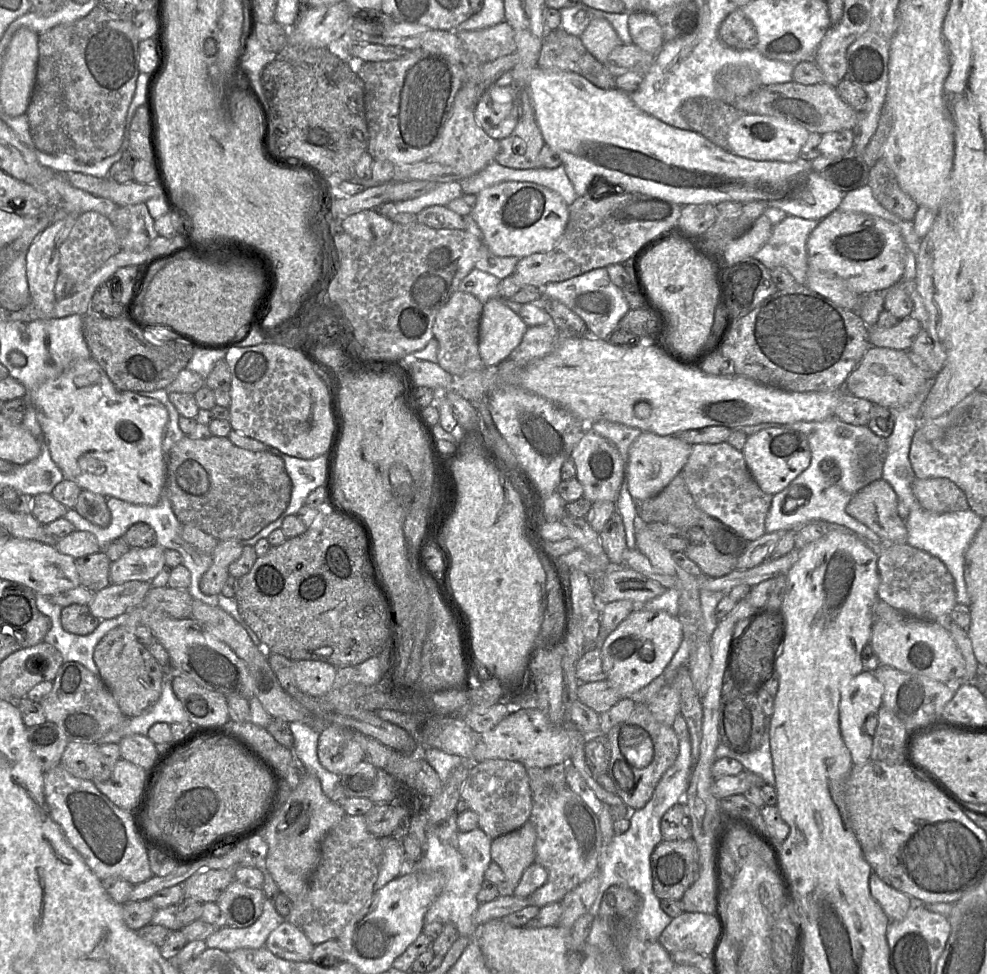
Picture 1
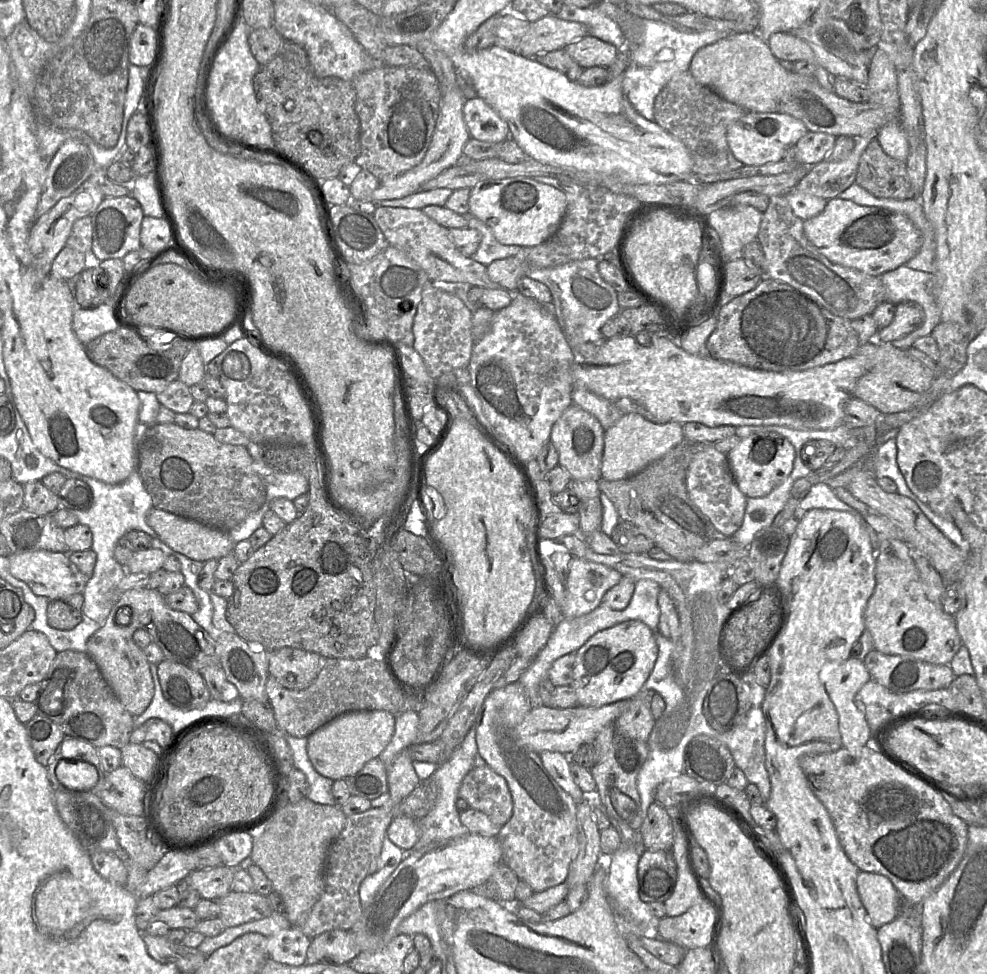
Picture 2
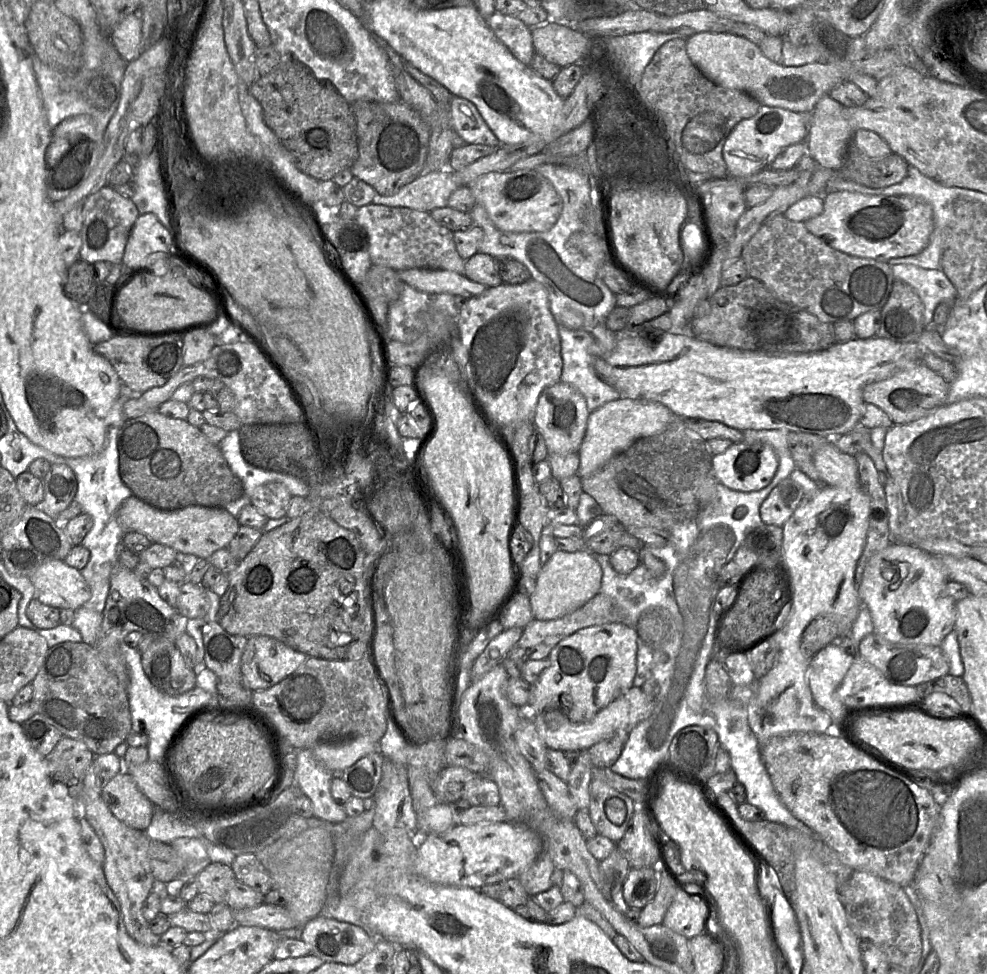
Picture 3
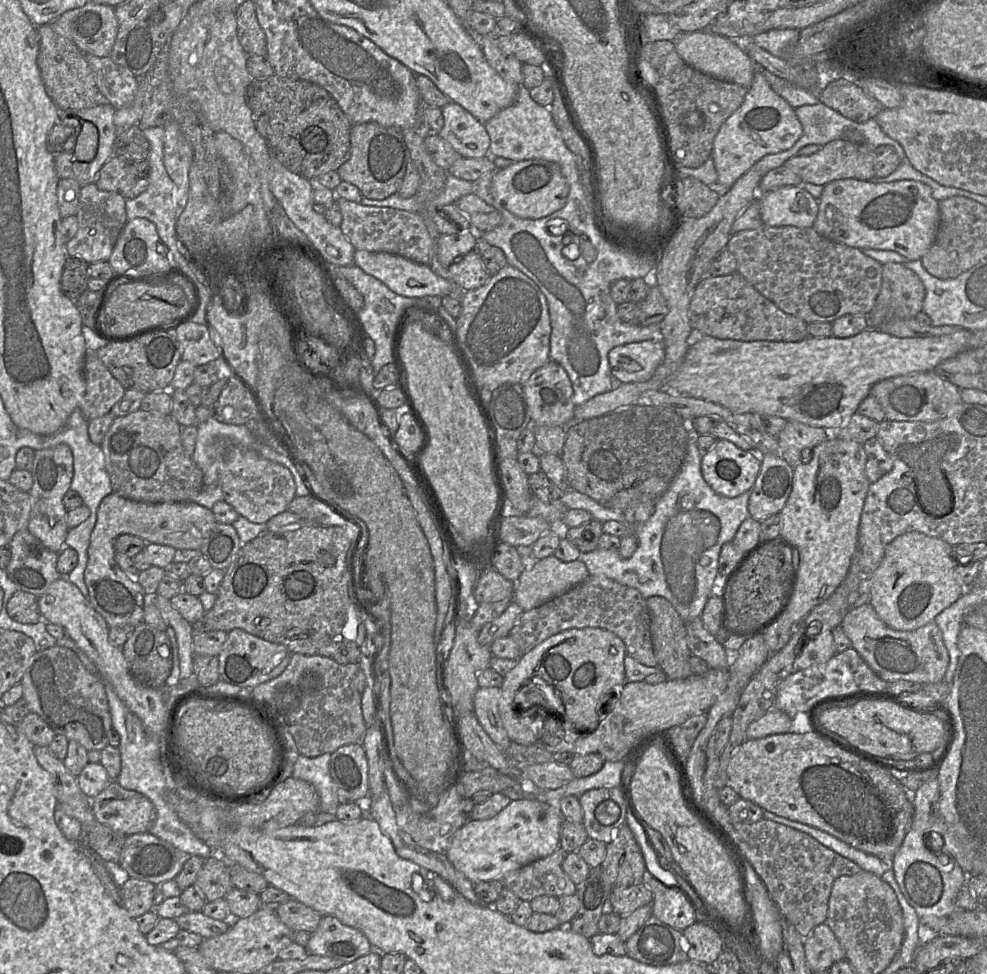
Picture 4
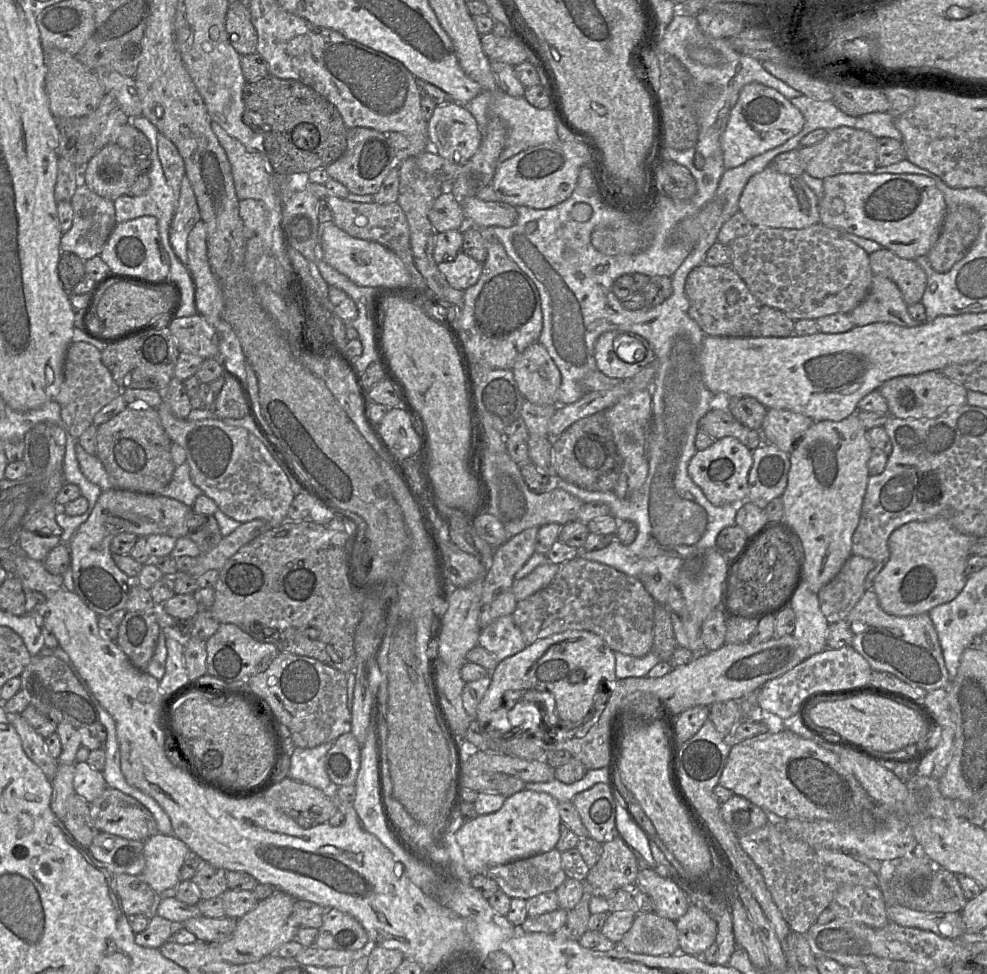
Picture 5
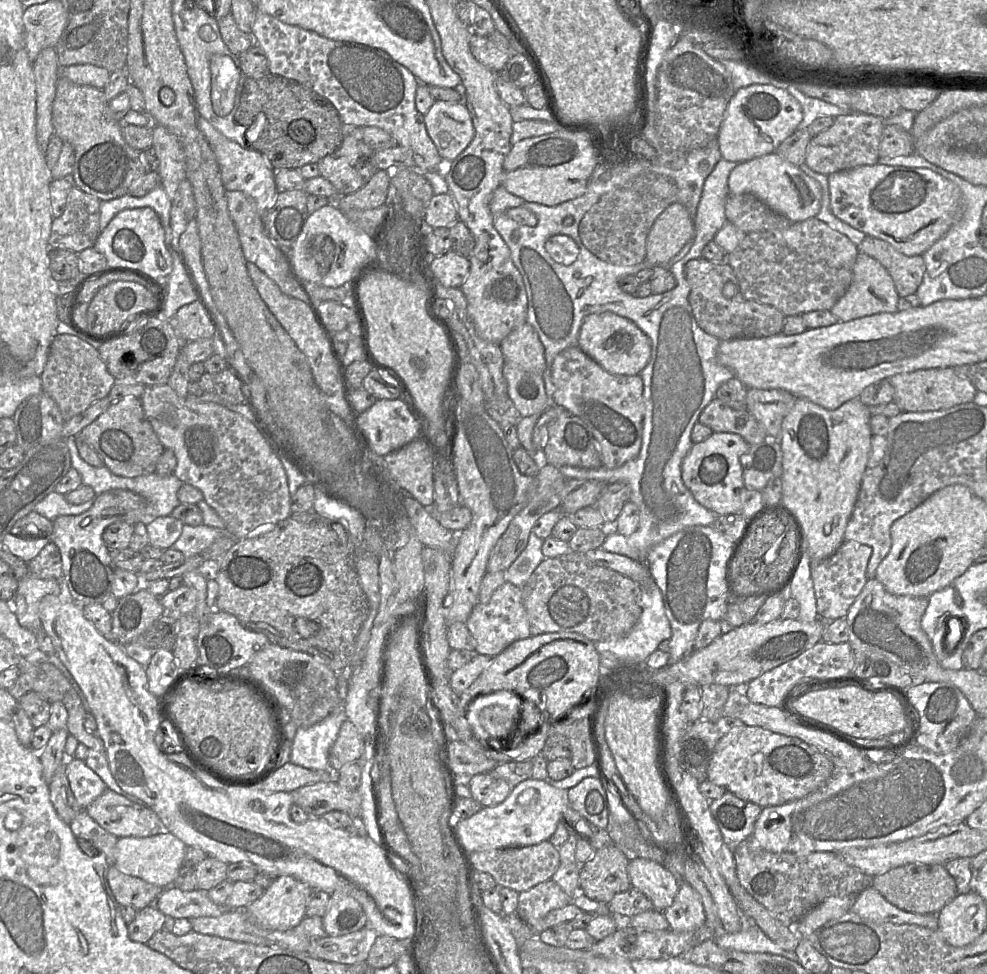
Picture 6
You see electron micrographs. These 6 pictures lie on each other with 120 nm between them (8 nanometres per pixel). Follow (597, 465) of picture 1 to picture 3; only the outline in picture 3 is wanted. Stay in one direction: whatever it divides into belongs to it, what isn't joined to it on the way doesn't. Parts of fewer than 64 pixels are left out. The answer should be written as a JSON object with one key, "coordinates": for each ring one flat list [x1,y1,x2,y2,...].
{"coordinates":[[561,380,543,390,538,399,532,423,543,436,549,454,577,453,586,432,590,413,581,393]]}

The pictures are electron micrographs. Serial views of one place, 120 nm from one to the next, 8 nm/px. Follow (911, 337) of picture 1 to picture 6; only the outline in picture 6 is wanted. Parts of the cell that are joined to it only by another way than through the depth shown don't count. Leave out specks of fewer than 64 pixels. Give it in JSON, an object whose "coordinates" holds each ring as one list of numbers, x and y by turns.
{"coordinates":[[866,235,859,251,879,261,891,275,899,297,915,294,920,286,926,263,922,255,906,256,888,242]]}

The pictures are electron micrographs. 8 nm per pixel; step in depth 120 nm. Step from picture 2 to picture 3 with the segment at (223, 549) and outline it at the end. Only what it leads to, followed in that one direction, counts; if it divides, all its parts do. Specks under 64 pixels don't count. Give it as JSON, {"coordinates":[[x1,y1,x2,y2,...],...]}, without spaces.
{"coordinates":[[134,495,122,503,117,518,125,532,139,532,152,543,163,544,177,553,191,554,206,560,214,552,227,548,240,527,237,519,223,508,187,506,178,510,162,510]]}

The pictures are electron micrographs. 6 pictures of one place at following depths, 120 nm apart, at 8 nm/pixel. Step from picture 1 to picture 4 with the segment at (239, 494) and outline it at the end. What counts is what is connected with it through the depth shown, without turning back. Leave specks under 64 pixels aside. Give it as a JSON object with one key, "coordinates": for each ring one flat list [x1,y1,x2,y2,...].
{"coordinates":[[153,410,115,418,100,444,113,493,144,503,192,502,203,489,204,479,183,448,181,431,171,415]]}

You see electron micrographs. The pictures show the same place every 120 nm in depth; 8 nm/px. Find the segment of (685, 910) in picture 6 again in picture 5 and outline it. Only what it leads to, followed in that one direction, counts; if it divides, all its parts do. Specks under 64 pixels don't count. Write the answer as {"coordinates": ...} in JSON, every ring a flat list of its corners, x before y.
{"coordinates":[[690,902,686,913,675,921,678,931,679,949,684,954,702,956,714,943,717,924,701,905]]}

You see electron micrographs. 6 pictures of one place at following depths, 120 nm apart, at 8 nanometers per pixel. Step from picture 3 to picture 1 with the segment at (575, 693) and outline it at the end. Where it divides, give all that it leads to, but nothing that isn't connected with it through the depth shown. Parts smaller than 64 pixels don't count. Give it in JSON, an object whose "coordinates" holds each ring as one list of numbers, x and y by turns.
{"coordinates":[[633,611,602,643,606,680,617,685,623,697,631,697,664,673,682,641,683,627,676,616,664,611]]}

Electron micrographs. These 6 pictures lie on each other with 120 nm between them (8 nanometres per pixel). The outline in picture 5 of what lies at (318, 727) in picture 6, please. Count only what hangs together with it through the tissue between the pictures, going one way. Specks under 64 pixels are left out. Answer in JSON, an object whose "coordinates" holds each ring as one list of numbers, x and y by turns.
{"coordinates":[[327,742,314,748,294,748,291,756,291,766,288,776,293,780,309,784,325,792,331,798,336,800,337,809,336,788,338,788,338,786,333,784,326,770,326,755,332,748,333,744,334,742]]}

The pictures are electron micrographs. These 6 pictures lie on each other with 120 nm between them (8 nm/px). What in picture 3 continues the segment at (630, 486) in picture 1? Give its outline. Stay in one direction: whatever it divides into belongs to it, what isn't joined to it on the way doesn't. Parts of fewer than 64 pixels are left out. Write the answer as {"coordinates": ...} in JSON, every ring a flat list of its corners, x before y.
{"coordinates":[[620,397,592,411,588,417,586,432,577,451,580,460,580,478,591,476,616,454,625,450,639,438,662,432,677,416,666,406,644,399]]}

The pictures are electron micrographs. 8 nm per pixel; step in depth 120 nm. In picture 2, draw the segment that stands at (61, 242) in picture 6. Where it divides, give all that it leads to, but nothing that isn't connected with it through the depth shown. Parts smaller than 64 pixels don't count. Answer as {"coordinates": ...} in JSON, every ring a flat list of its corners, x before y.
{"coordinates":[[131,195,105,197,90,217,92,221,91,252,95,260,122,259,128,253,141,248,140,230,145,215,140,204]]}

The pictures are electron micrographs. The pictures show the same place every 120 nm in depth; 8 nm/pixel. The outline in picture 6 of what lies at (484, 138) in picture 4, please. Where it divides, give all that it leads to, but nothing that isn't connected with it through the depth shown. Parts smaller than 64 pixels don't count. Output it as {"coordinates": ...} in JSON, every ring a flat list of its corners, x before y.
{"coordinates":[[435,101,424,115,424,123,444,162,456,159,474,137,471,116,462,102]]}

